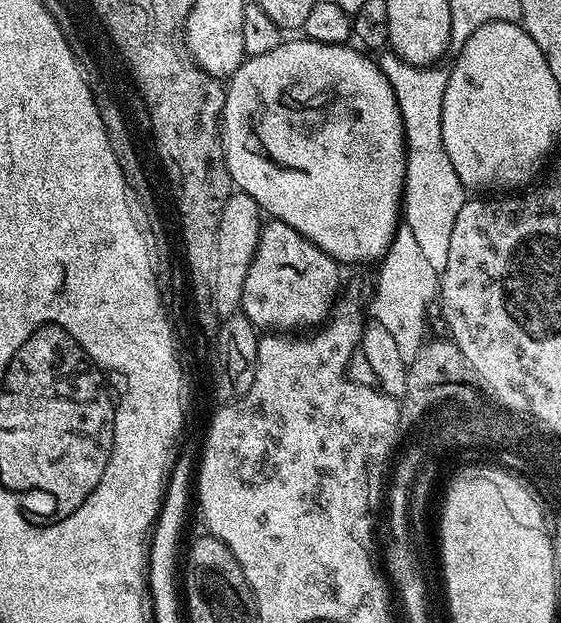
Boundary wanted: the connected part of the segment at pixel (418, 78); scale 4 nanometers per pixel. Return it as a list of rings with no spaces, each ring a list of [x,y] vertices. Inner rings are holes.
[[[387,54],[378,55],[377,61],[396,97],[403,125],[403,148],[407,152],[401,218],[409,232],[413,232],[425,261],[434,270],[442,272],[445,260],[449,258],[453,220],[457,220],[457,212],[461,212],[463,203],[469,198],[453,168],[453,160],[449,160],[449,152],[445,152],[445,140],[441,136],[441,108],[445,100],[448,71],[444,67],[442,70],[439,64],[414,66],[403,58]]]

